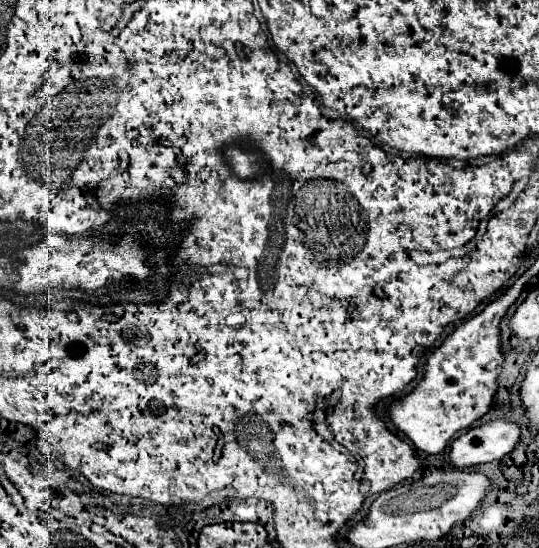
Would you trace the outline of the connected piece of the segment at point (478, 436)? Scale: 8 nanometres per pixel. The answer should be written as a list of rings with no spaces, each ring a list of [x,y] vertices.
[[[493,420],[475,426],[453,440],[449,450],[449,462],[455,468],[469,468],[487,464],[509,454],[519,440],[519,426],[505,420]]]

